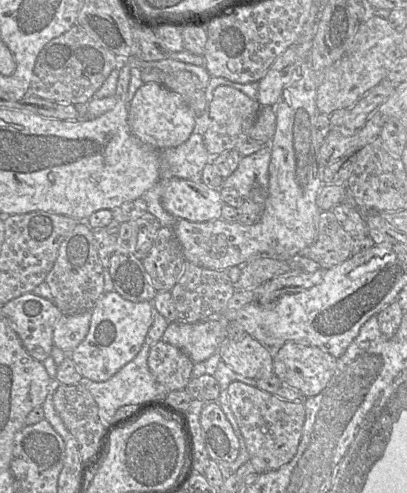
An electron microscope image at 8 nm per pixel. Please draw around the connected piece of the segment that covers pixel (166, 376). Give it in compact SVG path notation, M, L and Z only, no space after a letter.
M163 341L151 346L147 362L155 380L167 391L185 389L192 378L193 361L180 349Z

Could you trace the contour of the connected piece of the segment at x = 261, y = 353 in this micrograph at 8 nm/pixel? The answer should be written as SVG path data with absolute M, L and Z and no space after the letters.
M251 336L241 341L225 340L217 352L222 362L244 377L258 380L274 375L268 349Z

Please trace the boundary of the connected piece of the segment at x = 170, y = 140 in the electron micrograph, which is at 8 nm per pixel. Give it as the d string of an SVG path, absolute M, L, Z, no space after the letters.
M144 83L128 104L128 121L133 135L155 150L180 146L188 140L196 116L177 93L158 83Z

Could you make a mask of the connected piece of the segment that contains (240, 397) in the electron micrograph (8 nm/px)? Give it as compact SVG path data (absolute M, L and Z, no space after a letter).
M234 381L228 386L230 408L245 440L255 473L281 468L295 456L305 422L302 402L290 402L258 387Z

